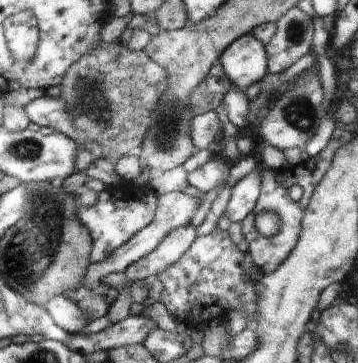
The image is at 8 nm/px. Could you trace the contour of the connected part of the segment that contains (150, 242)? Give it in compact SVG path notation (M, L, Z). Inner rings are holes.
M166 192L157 195L156 213L151 223L144 229L141 229L136 235L133 235L124 245L115 249L105 260L93 262L88 266L82 281L82 287L85 288L84 292L97 285L103 277L114 272L125 272L129 265L152 253L163 242L163 239L171 234L171 231L190 223L202 201L203 195L201 195L201 199L198 199L188 194L186 195L184 192Z

